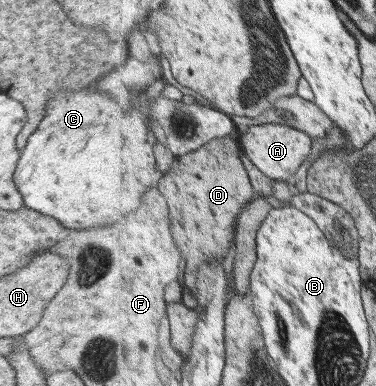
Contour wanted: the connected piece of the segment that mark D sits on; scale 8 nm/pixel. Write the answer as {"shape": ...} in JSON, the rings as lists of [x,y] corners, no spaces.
{"shape":[[[229,136],[218,138],[200,150],[176,158],[164,180],[158,184],[170,208],[176,242],[187,261],[186,286],[194,296],[199,294],[198,272],[202,265],[213,260],[226,262],[230,258],[232,244],[237,240],[238,216],[255,200],[256,190],[240,152],[242,146],[238,140]]]}

